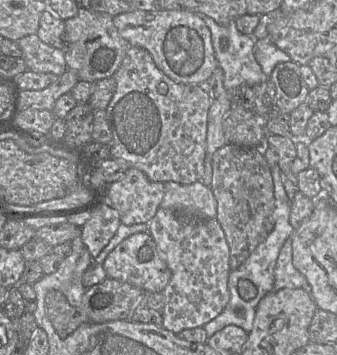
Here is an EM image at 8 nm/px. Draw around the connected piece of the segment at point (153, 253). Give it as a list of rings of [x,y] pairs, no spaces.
[[[149,232],[133,234],[119,243],[103,263],[107,278],[136,286],[144,292],[162,292],[171,279],[171,271],[161,257]]]

